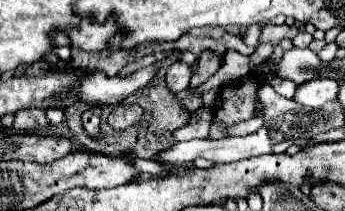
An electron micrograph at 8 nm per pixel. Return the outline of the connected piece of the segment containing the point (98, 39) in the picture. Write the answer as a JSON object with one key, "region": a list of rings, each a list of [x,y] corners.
{"region":[[[83,19],[81,27],[75,31],[67,31],[73,39],[73,45],[85,49],[85,51],[101,51],[107,47],[107,39],[117,33],[117,25],[113,21],[109,23],[93,23],[91,19]]]}

